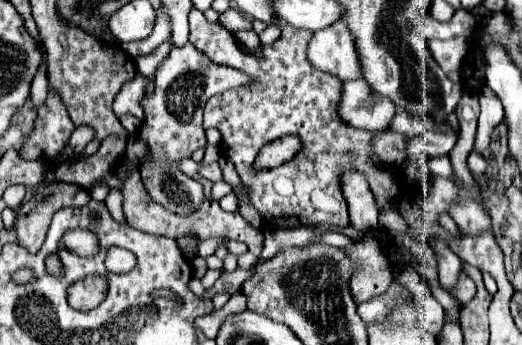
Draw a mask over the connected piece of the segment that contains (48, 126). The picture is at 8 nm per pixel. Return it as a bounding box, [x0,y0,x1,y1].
[20,91,76,161]

